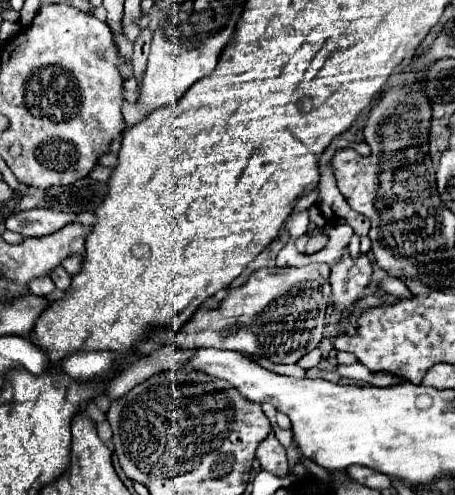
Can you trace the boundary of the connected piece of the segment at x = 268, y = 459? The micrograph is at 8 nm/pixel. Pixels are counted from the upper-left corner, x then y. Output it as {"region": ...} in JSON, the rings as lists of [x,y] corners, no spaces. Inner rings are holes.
{"region":[[[271,432],[269,438],[265,438],[265,442],[261,442],[261,446],[257,448],[257,458],[261,462],[261,468],[279,476],[287,474],[287,456],[285,456],[285,448],[279,444],[279,440],[275,438],[275,434]]]}

